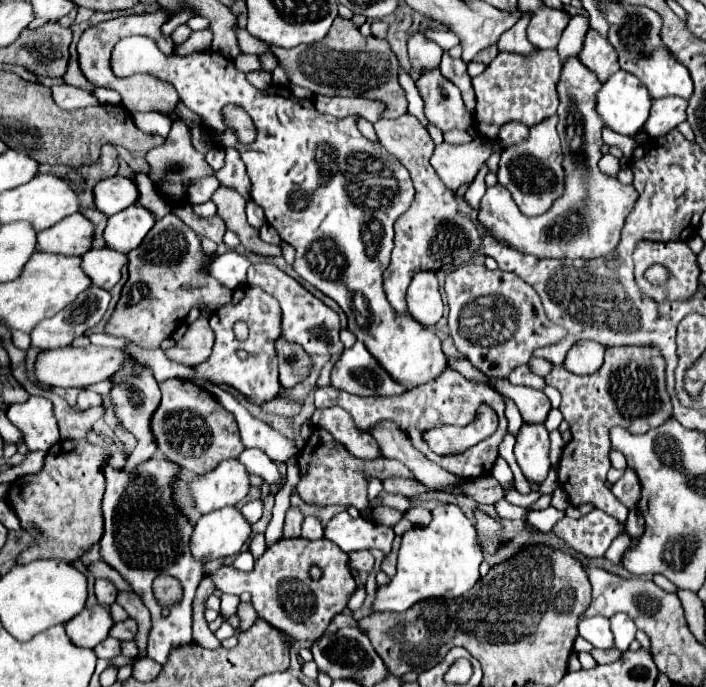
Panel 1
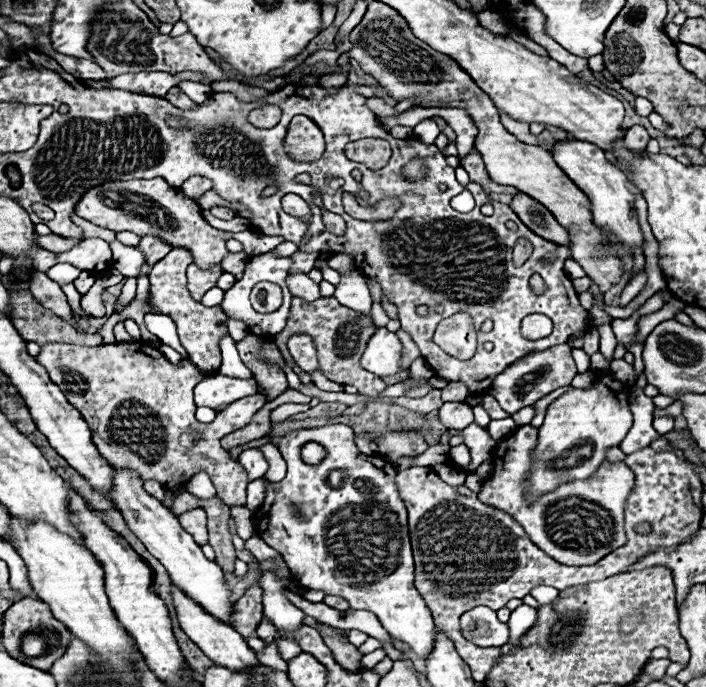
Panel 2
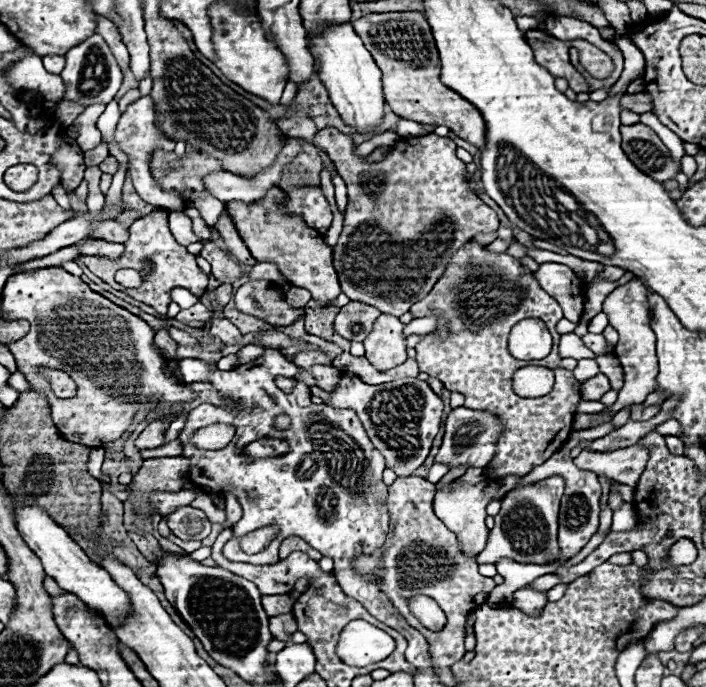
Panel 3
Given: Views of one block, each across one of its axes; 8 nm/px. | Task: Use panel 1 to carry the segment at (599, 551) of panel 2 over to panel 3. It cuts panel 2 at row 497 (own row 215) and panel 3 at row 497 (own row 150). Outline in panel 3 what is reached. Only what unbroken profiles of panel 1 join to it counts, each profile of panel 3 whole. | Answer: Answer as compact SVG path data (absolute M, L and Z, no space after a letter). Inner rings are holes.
M550 458L550 460L546 460L540 468L536 468L536 470L532 470L528 476L524 476L522 480L520 480L520 484L516 486L516 488L520 486L526 486L532 484L532 482L538 482L538 480L542 480L542 478L548 478L548 476L552 476L552 474L558 474L558 476L562 476L564 480L566 480L566 492L564 492L564 496L562 496L562 504L560 504L560 516L558 516L558 544L560 544L560 562L566 562L566 560L570 560L570 558L574 558L584 546L586 546L586 542L592 538L592 534L598 530L598 512L600 512L600 496L602 496L602 488L600 488L600 482L598 482L598 476L594 474L594 472L588 472L588 470L580 470L580 468L576 468L574 464L572 464L572 460L560 460L560 458Z

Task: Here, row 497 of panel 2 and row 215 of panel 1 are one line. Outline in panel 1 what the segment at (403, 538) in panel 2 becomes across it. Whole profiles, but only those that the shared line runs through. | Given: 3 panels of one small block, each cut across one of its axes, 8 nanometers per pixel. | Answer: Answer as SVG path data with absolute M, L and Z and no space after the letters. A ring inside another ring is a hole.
M142 36L124 38L116 44L116 48L112 50L112 70L116 76L146 72L172 82L180 100L202 118L202 126L206 128L206 132L218 134L218 144L222 148L236 148L240 152L252 180L252 200L264 210L268 224L272 224L280 232L282 240L296 248L296 260L292 264L294 270L312 286L316 286L322 294L330 296L344 310L344 314L348 316L348 330L354 332L356 340L366 344L368 352L392 376L392 380L396 380L406 390L412 390L424 382L434 380L448 368L448 358L442 352L440 338L432 330L418 324L410 314L398 314L390 306L382 290L382 272L390 262L390 252L394 246L392 226L396 218L410 208L414 200L414 186L408 170L388 150L360 134L360 116L334 118L328 114L320 114L316 112L312 100L300 100L288 90L282 92L274 88L254 88L246 80L244 72L240 72L234 62L220 52L204 50L188 56L166 56L156 48L156 44L152 44L150 38ZM226 104L242 106L254 120L258 138L252 144L240 144L236 136L228 128L224 128L222 108ZM326 154L336 154L334 172L326 170ZM328 240L336 244L336 254L344 258L344 264L332 264L332 250L328 248Z

